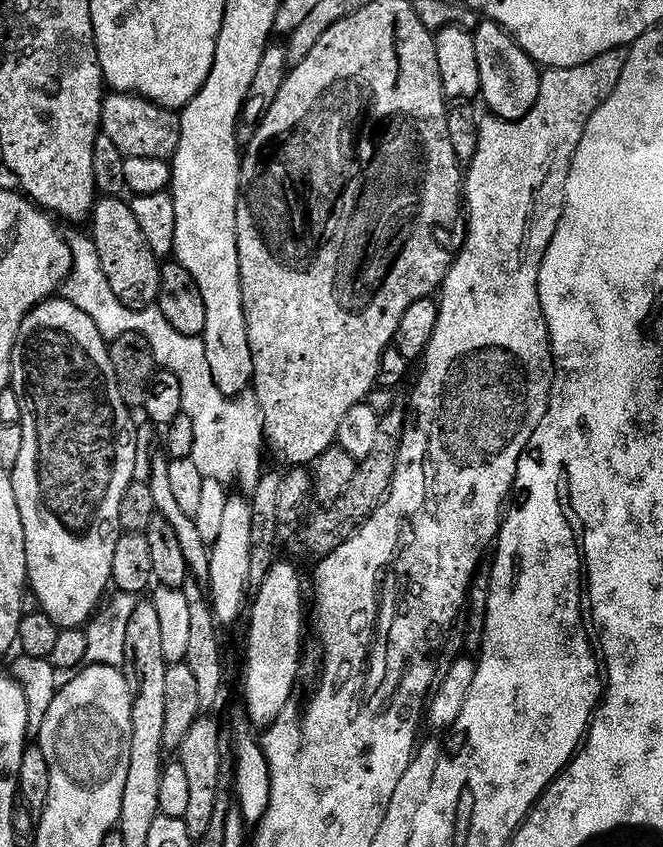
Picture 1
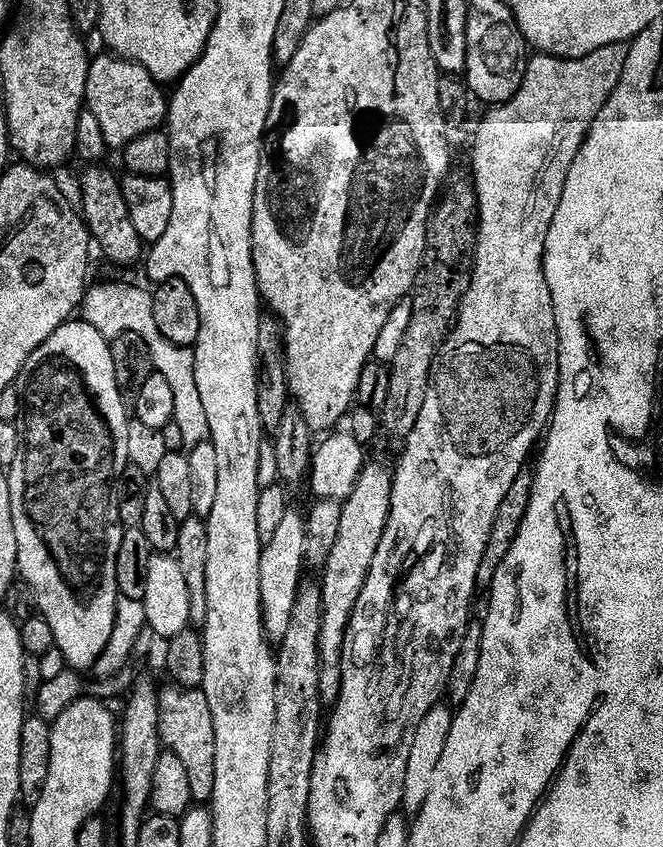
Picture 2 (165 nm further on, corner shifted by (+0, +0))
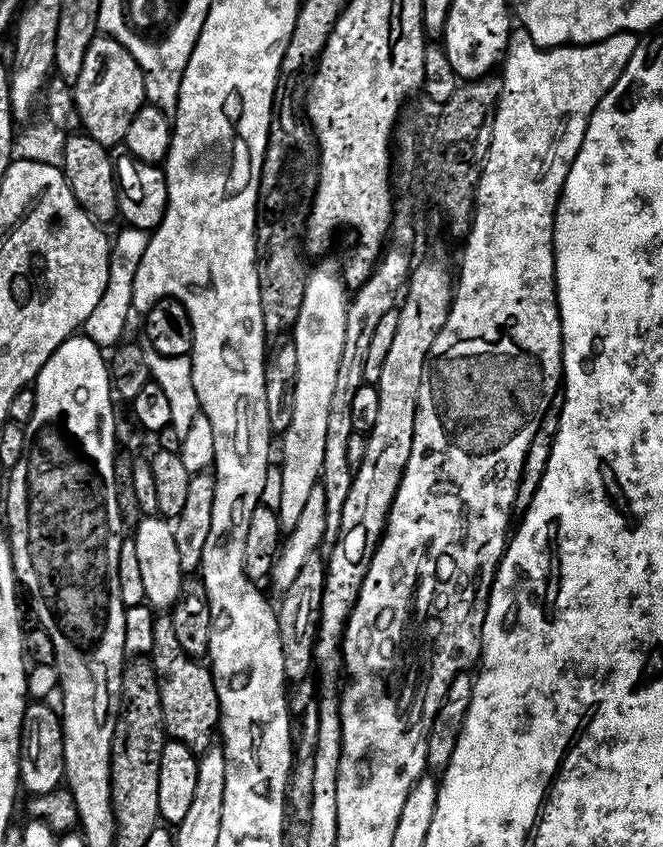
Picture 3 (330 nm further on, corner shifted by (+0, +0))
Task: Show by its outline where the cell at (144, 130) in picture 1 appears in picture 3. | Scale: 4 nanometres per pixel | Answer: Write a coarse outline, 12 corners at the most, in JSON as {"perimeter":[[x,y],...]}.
{"perimeter":[[105,35],[74,91],[83,131],[119,149],[146,107],[130,50]]}

